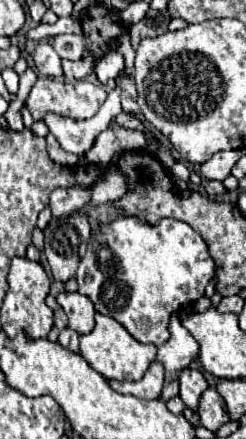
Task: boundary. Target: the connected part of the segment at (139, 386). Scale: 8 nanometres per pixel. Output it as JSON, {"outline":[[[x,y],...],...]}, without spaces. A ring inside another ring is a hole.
{"outline":[[[158,360],[150,364],[150,368],[146,370],[146,374],[140,380],[134,380],[134,382],[110,380],[110,386],[116,392],[132,394],[132,396],[138,396],[138,398],[150,398],[150,400],[160,398],[162,384],[164,384],[164,366]]]}

